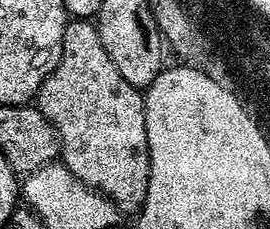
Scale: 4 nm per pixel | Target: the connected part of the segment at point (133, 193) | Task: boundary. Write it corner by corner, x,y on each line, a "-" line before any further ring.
67,21
62,41
62,59
38,89
36,105
58,134
62,165
67,166
85,186
110,199
119,211
141,211
148,196
150,179
144,94
139,87
128,84
128,80
120,76
116,64
112,64
112,56
108,56
108,52
104,52
104,44
100,44
98,28
93,21

